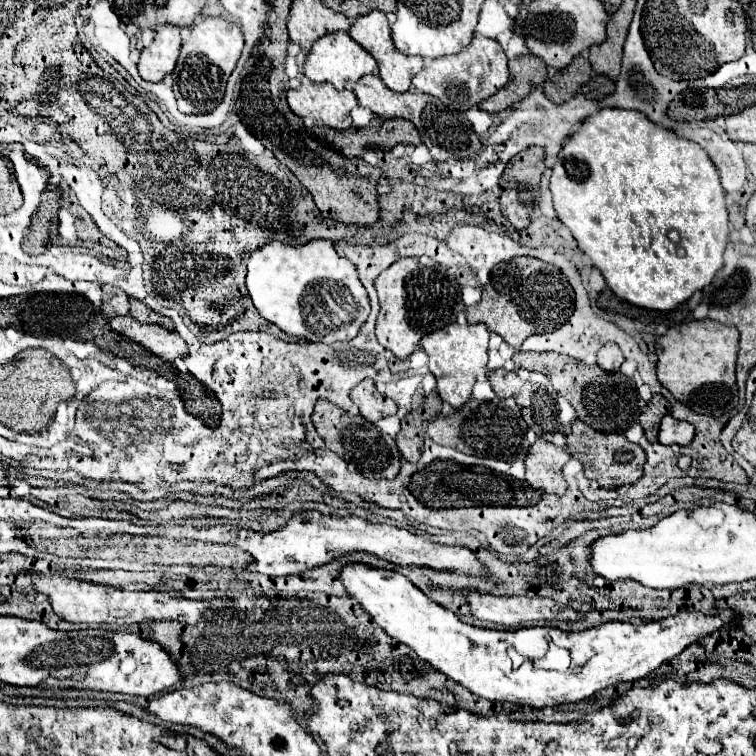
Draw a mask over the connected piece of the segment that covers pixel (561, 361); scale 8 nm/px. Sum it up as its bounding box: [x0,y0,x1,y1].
[535,352,643,434]

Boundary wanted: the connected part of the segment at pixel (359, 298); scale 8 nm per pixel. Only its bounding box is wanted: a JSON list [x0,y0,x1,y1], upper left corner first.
[247,240,371,342]

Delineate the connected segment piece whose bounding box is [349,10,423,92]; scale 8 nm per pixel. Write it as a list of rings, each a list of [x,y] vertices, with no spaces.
[[[373,10],[371,14],[365,14],[365,16],[359,16],[351,30],[349,30],[351,38],[361,44],[367,52],[373,54],[373,58],[377,60],[377,66],[379,66],[379,76],[381,80],[393,90],[393,92],[407,92],[409,86],[411,86],[411,78],[423,68],[423,60],[419,56],[405,56],[401,54],[395,44],[393,44],[393,38],[391,38],[391,28],[389,28],[389,22],[387,22],[387,16],[379,10]]]

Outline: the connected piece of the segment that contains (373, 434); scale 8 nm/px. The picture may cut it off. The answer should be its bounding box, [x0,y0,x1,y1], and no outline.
[313,400,401,478]

